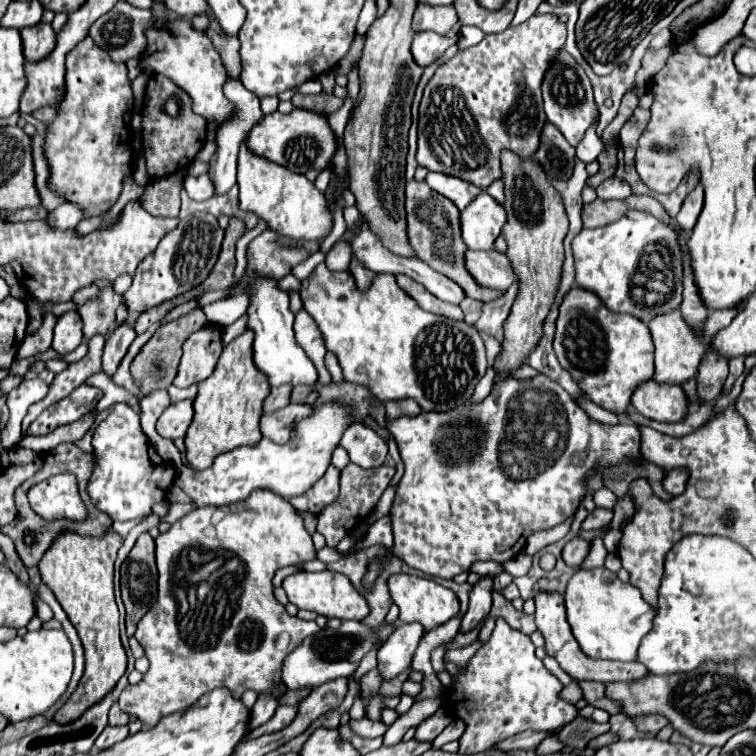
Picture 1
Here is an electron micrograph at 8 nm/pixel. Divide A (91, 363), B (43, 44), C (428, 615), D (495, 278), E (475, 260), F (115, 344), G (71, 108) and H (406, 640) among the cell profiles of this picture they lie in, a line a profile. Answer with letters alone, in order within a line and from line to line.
A
B
C
D E
F
G
H

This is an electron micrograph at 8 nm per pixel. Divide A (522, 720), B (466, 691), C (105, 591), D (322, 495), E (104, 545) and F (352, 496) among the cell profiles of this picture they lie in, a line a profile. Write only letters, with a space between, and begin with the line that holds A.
A B
C E
D
F

